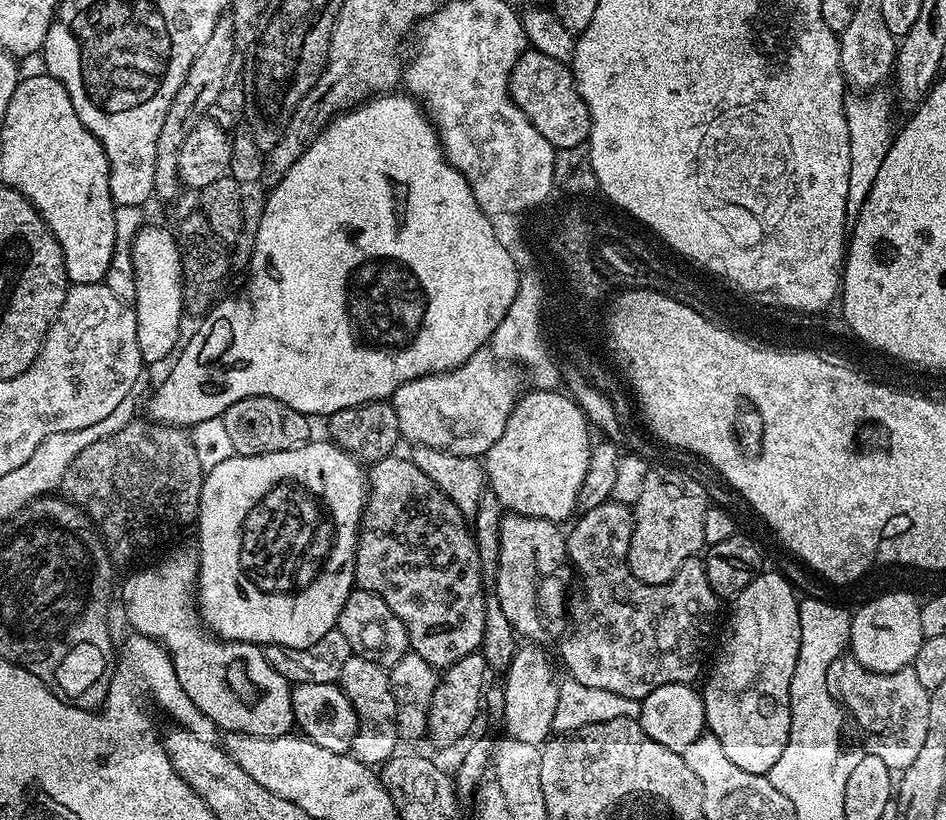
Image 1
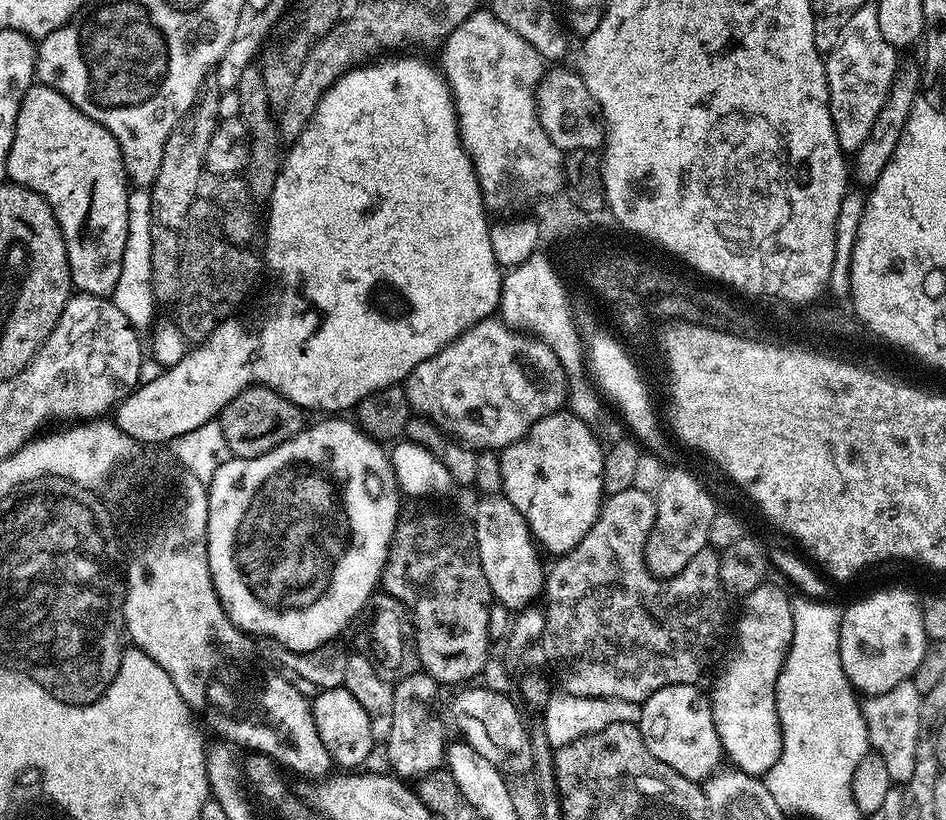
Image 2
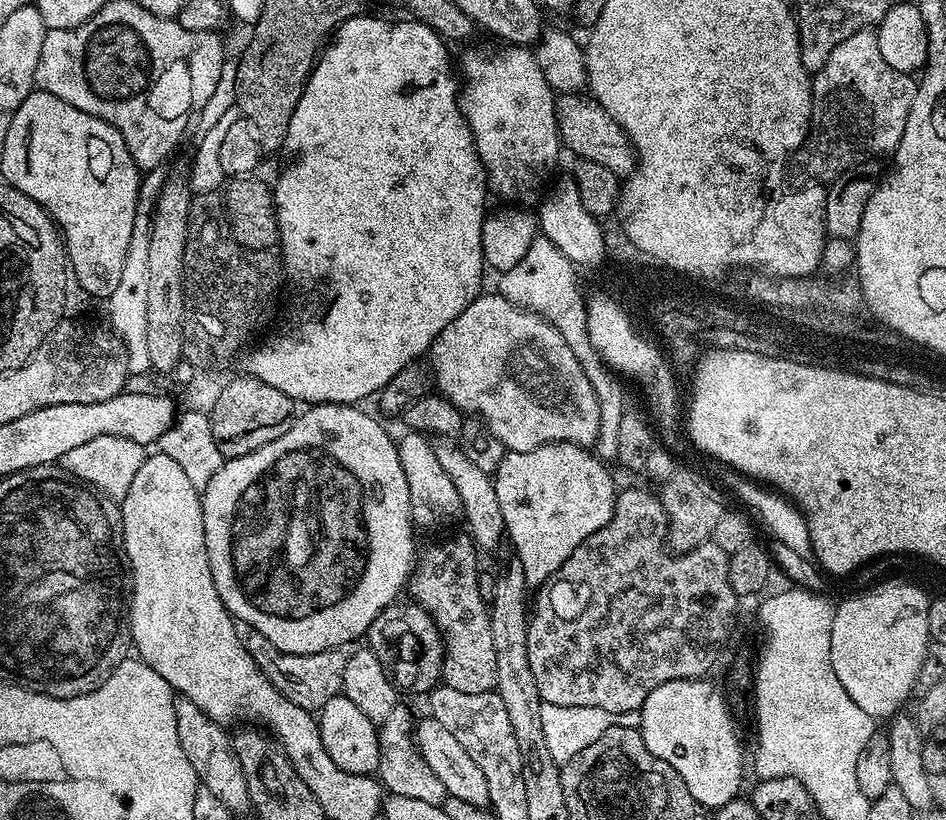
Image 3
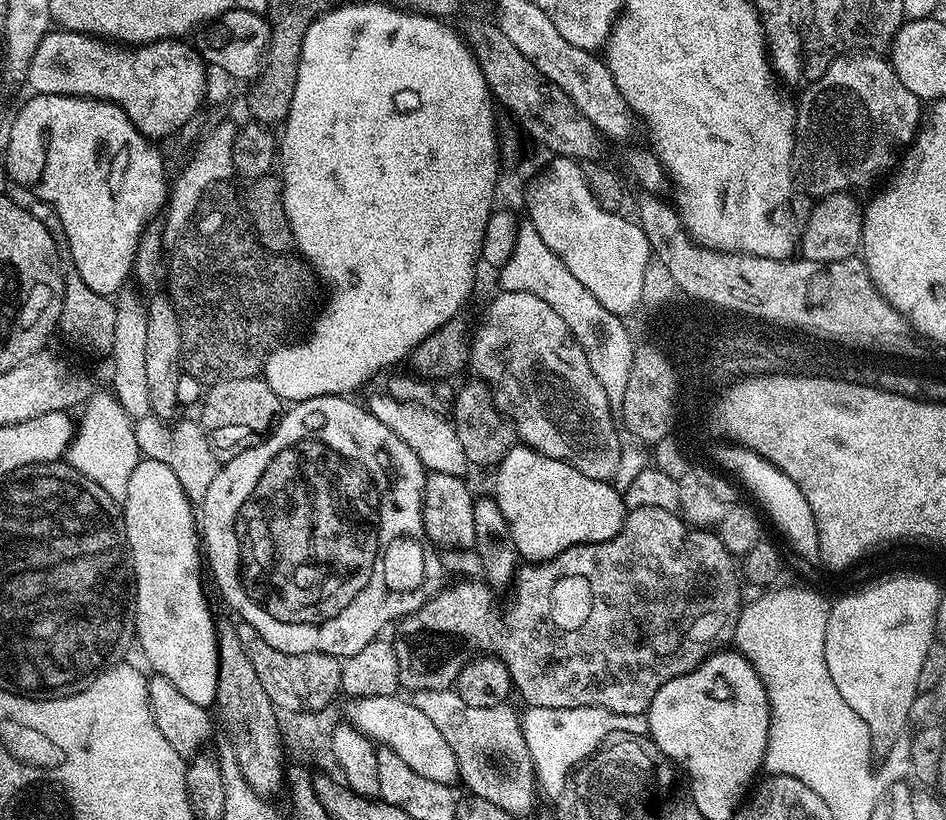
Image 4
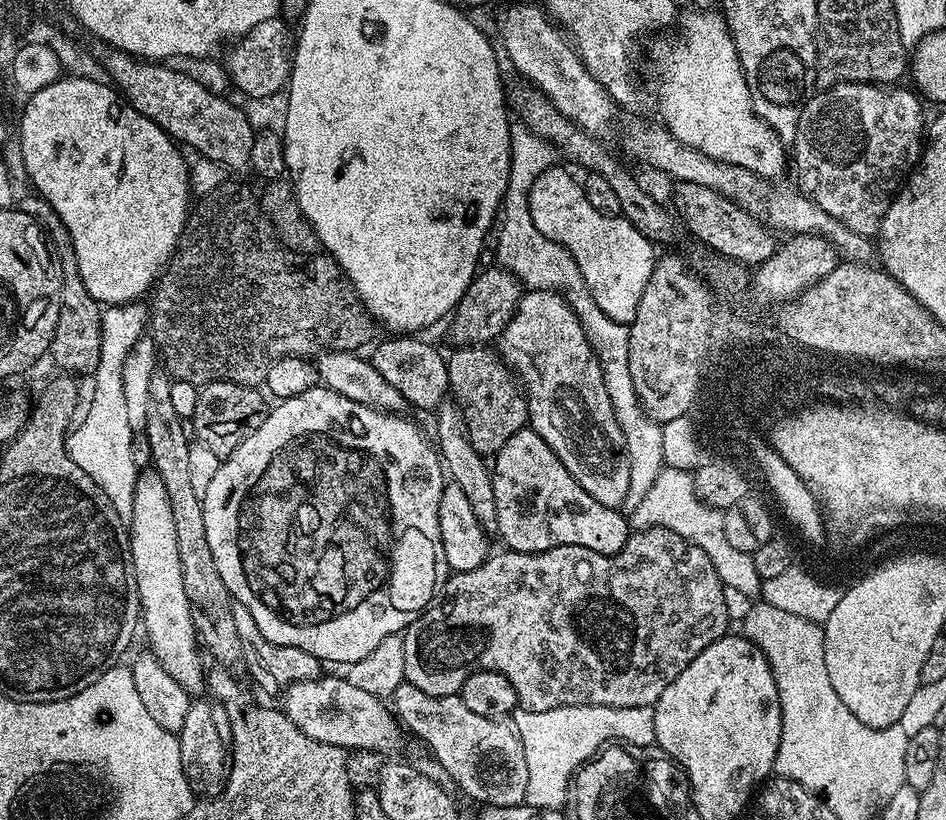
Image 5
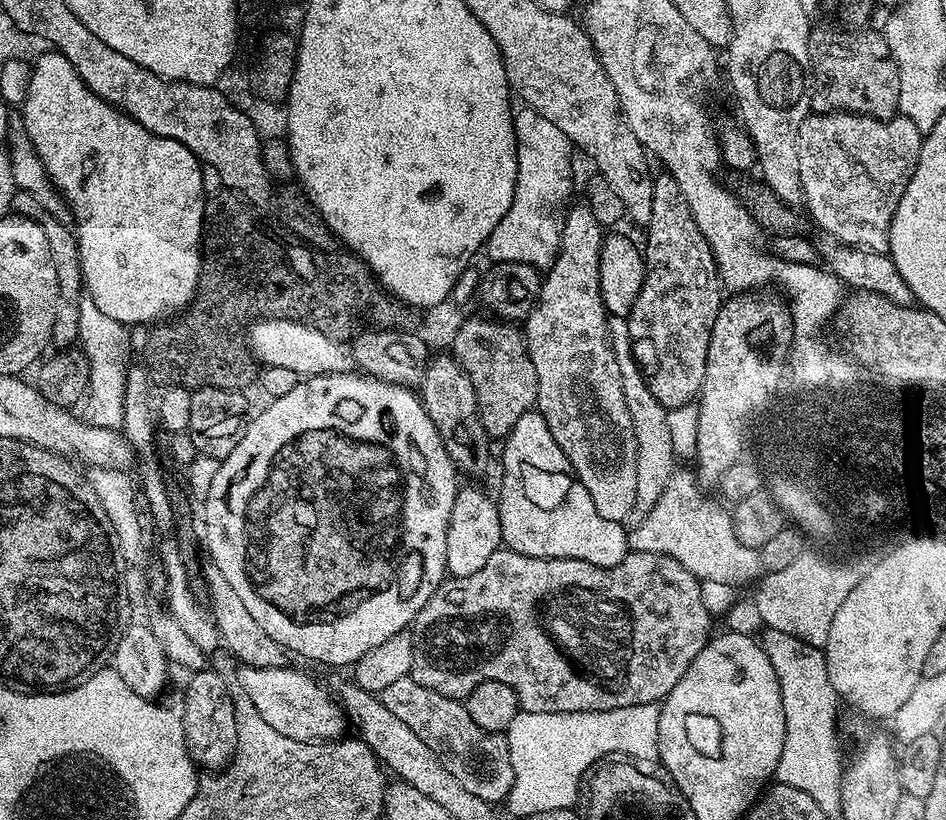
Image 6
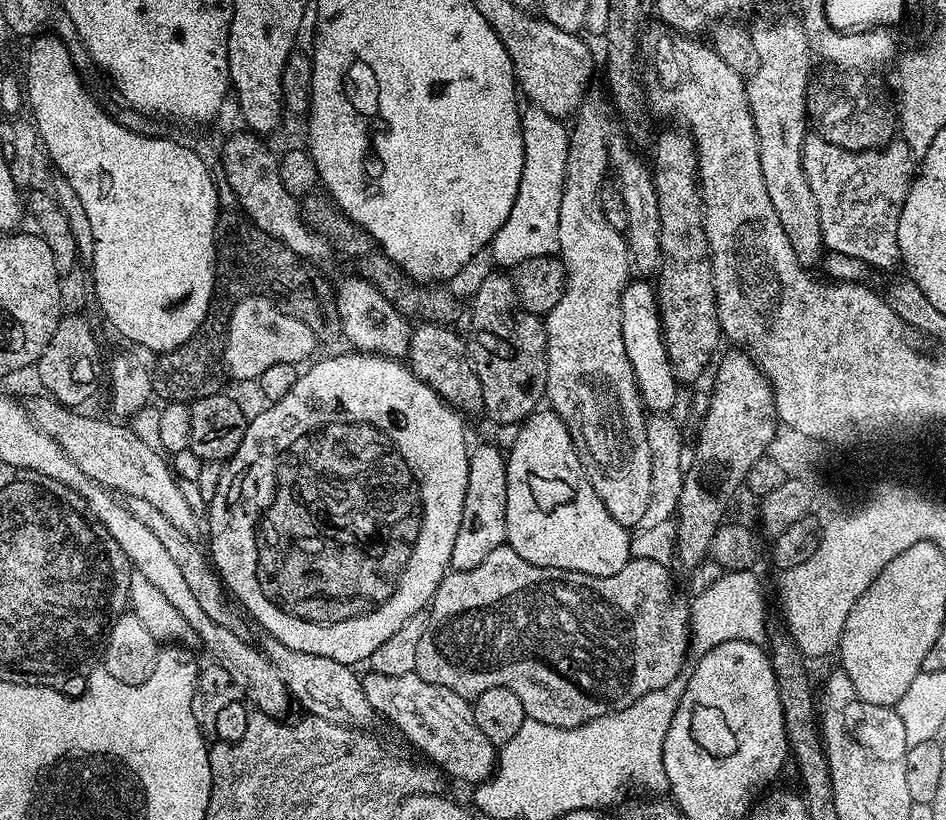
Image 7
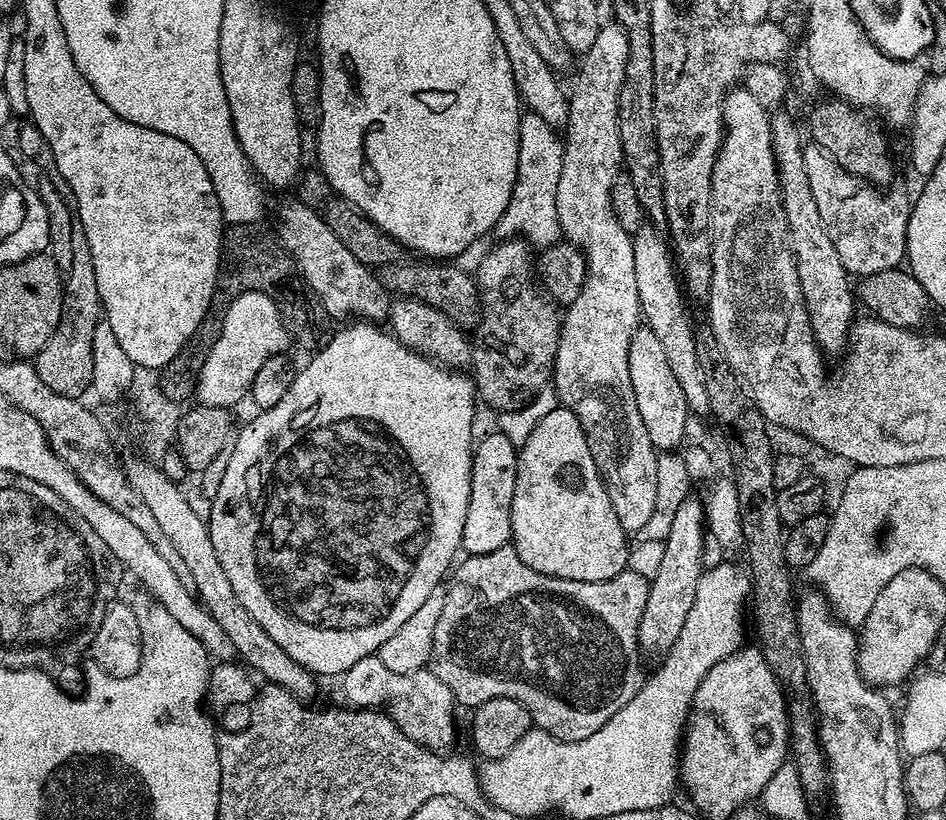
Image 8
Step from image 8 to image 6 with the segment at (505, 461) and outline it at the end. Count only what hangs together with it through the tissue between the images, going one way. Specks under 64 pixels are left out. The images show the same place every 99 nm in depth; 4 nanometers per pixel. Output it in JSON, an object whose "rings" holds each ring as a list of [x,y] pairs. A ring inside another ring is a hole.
{"rings":[[[468,482],[468,485],[457,487],[454,498],[454,510],[450,510],[450,522],[446,530],[446,566],[447,575],[469,576],[478,574],[486,562],[490,562],[490,554],[502,547],[502,522],[500,506],[488,492],[479,488],[479,483]]]}

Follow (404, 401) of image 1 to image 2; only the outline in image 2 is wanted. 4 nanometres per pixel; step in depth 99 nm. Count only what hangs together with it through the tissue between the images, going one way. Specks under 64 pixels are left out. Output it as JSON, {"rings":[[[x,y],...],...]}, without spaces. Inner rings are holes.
{"rings":[[[487,318],[470,326],[438,354],[418,362],[403,385],[408,405],[417,416],[425,416],[454,440],[476,450],[503,450],[518,442],[543,416],[565,407],[568,380],[554,351],[535,336],[511,328],[500,318]]]}

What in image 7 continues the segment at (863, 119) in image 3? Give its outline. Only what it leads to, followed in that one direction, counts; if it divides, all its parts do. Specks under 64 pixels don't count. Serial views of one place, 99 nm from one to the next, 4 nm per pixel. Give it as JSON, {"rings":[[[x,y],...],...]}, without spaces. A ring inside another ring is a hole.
{"rings":[[[808,134],[802,146],[802,162],[810,190],[814,190],[814,202],[818,202],[818,218],[822,222],[825,249],[850,254],[850,258],[858,258],[872,270],[892,268],[895,264],[897,267],[901,263],[898,218],[902,218],[902,206],[906,206],[910,186],[918,171],[918,160],[912,155],[910,146],[893,142],[870,152],[851,152],[834,146],[818,134]]]}

